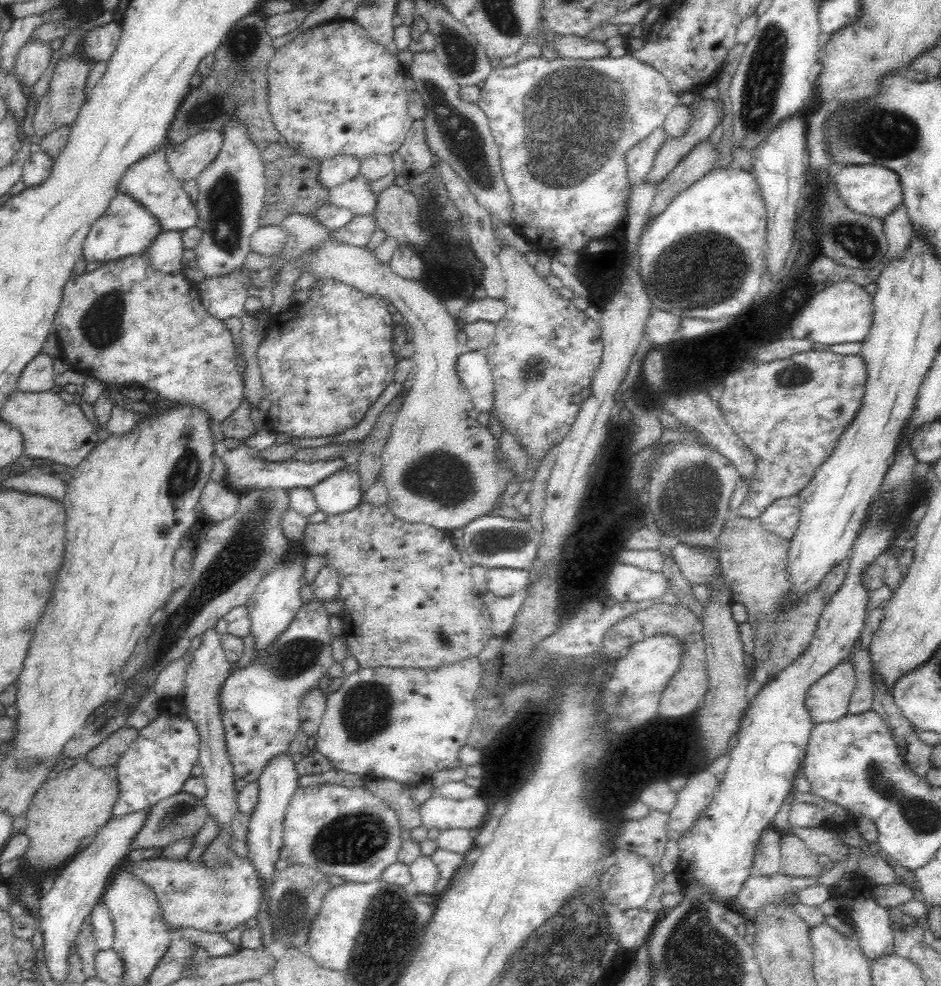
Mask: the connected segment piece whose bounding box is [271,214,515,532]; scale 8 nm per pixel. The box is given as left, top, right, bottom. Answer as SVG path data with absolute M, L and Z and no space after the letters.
M290 214L288 217L284 218L284 220L281 222L281 224L279 226L280 226L280 229L282 229L282 233L286 233L286 235L288 235L288 237L290 237L290 238L288 238L288 244L286 244L286 248L282 248L282 252L274 254L273 258L274 258L274 260L277 260L277 264L278 264L278 262L280 262L280 261L278 261L278 258L282 258L282 261L286 261L286 263L288 263L288 264L284 269L271 269L274 274L277 275L277 273L280 272L281 270L286 271L286 270L291 270L291 269L300 269L300 271L302 271L302 274L305 273L306 275L312 275L312 277L314 277L314 279L316 279L316 281L318 283L320 283L321 281L330 279L332 281L342 282L342 283L344 283L344 285L348 285L348 287L355 288L356 290L363 292L366 296L377 295L378 298L383 298L384 300L388 300L388 302L390 304L392 304L392 306L394 306L394 308L396 308L397 312L399 312L400 316L402 316L402 321L405 322L405 324L407 324L407 326L409 326L409 328L411 328L412 332L415 334L414 340L413 340L414 355L412 355L412 360L413 360L412 370L414 370L415 380L413 381L413 385L412 385L411 389L405 395L404 400L402 401L401 407L397 410L394 422L392 423L392 426L391 426L391 431L390 431L388 440L386 441L386 444L383 446L383 451L381 454L383 461L382 461L382 466L381 466L381 471L380 471L380 480L383 482L384 486L386 486L386 489L388 491L388 498L387 498L385 505L390 509L390 512L392 512L392 514L394 514L394 516L396 518L399 518L400 520L403 520L404 522L410 522L412 524L422 523L422 524L431 526L432 528L436 528L438 530L446 530L448 532L451 532L455 528L462 528L467 522L470 522L473 518L476 518L476 517L479 517L482 515L486 515L490 510L492 510L492 506L496 506L496 497L498 496L498 494L500 494L500 492L502 492L505 489L505 487L508 483L515 481L515 479L513 478L513 476L511 474L511 472L512 472L511 465L509 465L510 472L500 473L500 471L496 471L496 468L498 468L496 463L494 463L494 460L496 460L496 453L494 453L494 446L496 446L496 439L494 439L492 437L492 434L490 433L490 431L488 431L488 427L484 428L484 427L481 427L480 425L478 425L478 421L476 421L476 415L478 414L478 411L476 410L476 407L473 405L473 402L471 401L470 393L466 390L466 387L461 383L461 380L459 379L459 376L457 375L457 370L455 369L456 361L457 361L457 358L459 357L459 353L461 352L462 349L457 344L458 331L457 331L457 325L455 324L455 318L451 317L448 314L448 311L446 311L446 309L445 309L444 302L442 300L440 300L438 297L432 295L432 293L430 291L427 291L426 289L424 289L424 287L420 284L419 281L408 279L408 278L401 278L400 276L396 275L391 270L389 262L381 262L379 260L379 258L376 257L376 255L374 255L374 253L372 253L373 251L368 249L367 247L352 246L352 245L345 244L344 242L339 242L335 238L335 236L333 236L333 231L329 230L328 228L325 228L322 224L320 224L320 222L318 222L318 220L316 220L316 218L314 216L310 216L308 214Z

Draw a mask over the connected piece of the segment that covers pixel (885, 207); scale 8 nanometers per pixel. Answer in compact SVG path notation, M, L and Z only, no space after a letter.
M845 164L835 169L830 177L840 197L848 208L857 214L864 214L884 221L903 204L903 190L896 171L876 164Z

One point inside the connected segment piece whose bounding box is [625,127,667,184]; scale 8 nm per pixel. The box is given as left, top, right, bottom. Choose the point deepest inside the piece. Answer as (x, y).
(640, 158)

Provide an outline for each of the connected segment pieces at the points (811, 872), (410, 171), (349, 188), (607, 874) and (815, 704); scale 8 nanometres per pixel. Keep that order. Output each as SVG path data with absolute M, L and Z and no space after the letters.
M781 835L779 849L781 852L782 872L788 876L816 876L822 872L818 863L818 854L812 852L803 840L796 836Z
M414 120L404 144L391 155L394 176L412 179L439 160L428 146L423 120Z
M358 174L354 180L348 180L329 191L329 202L334 207L346 208L355 216L375 214L377 196L370 193L368 184L370 180L364 180Z
M612 848L617 860L602 875L602 882L610 885L604 900L610 905L616 904L622 911L641 909L650 900L657 884L653 866L645 856Z
M845 660L812 684L805 700L812 723L837 722L847 716L856 682L855 668Z

